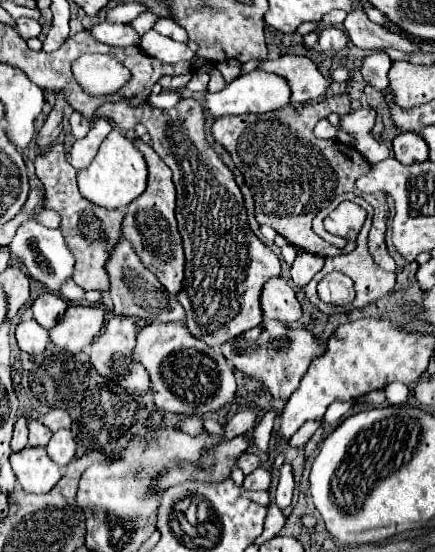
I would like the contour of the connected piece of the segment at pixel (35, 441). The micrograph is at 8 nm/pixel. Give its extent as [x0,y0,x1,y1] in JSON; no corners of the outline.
[29,420,53,446]

